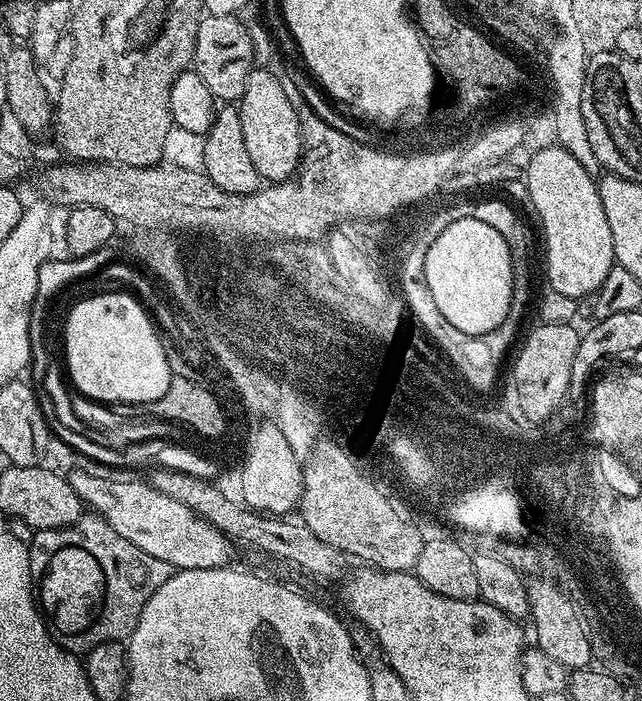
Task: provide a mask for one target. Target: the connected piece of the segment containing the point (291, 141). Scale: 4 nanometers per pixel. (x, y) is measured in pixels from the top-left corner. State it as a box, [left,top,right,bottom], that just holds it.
[238,67,301,181]

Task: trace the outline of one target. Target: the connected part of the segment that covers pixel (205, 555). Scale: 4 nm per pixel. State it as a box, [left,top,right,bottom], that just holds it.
[67,472,233,569]

